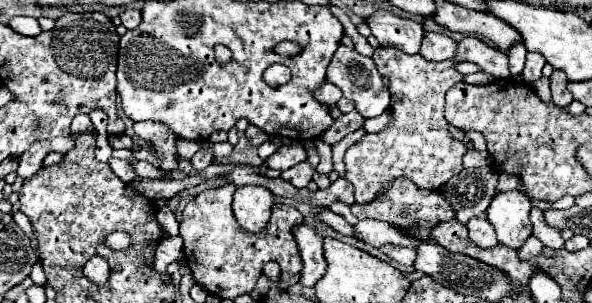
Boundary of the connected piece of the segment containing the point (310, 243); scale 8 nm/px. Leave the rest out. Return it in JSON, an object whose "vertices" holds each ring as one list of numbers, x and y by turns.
{"vertices":[[300,223,292,229,292,235,298,243,298,251,302,257,302,271,300,271,300,283,304,287,314,287,314,283,322,277,326,271,326,259,322,251,322,237,308,227,306,223]]}

